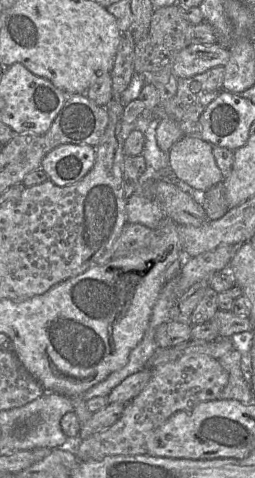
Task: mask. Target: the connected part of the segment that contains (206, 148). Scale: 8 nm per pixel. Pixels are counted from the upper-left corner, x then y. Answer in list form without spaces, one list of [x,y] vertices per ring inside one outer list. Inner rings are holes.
[[[184,136],[168,151],[169,169],[196,192],[206,191],[224,179],[212,151],[213,145],[199,136]]]

